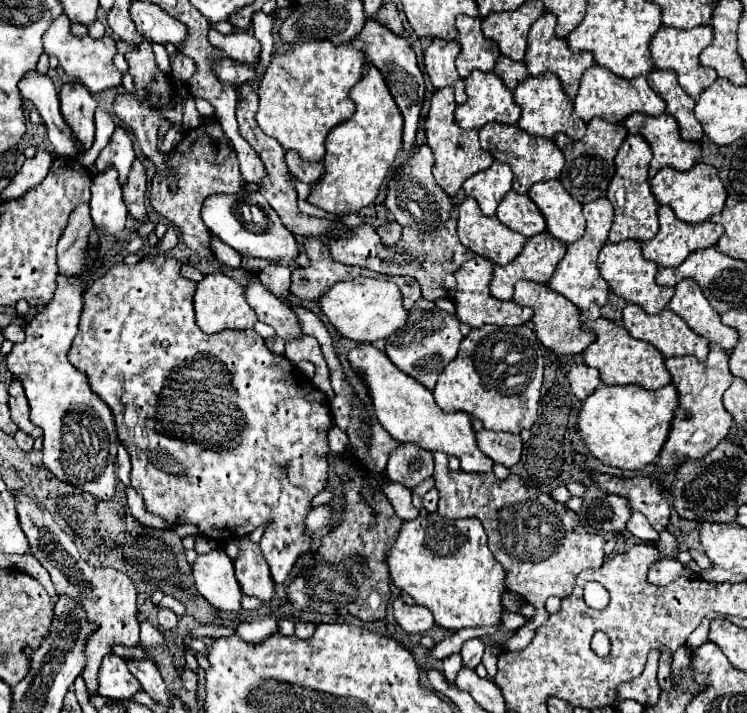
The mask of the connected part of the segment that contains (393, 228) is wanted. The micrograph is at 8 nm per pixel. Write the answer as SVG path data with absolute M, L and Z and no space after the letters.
M387 223L387 225L381 225L379 229L377 229L377 235L381 237L381 241L385 243L385 245L395 245L395 243L399 243L399 239L401 239L401 225L399 223Z

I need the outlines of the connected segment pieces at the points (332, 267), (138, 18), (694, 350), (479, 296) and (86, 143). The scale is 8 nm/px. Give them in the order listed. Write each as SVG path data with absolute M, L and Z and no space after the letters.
M303 237L303 247L311 259L311 265L301 271L293 271L291 275L291 291L299 299L319 301L319 297L325 295L325 291L335 283L369 275L365 269L337 263L321 239Z
M135 1L131 3L131 17L137 25L137 29L145 35L145 39L153 43L173 43L179 45L185 41L185 35L189 35L189 29L167 15L159 5L149 1Z
M627 303L627 307L623 309L623 325L625 329L637 337L637 339L643 339L651 345L655 345L665 357L679 357L679 355L695 355L699 361L705 361L707 359L707 353L709 353L709 341L701 335L697 335L691 327L687 327L687 323L673 311L669 309L663 309L661 313L657 315L649 315L645 313L641 307L637 307L635 303Z
M473 257L467 263L463 263L455 277L457 277L457 295L455 295L455 307L457 307L457 317L461 323L467 323L471 327L483 327L487 323L493 325L523 325L527 323L533 313L527 307L521 307L517 303L511 301L499 301L493 299L493 295L489 295L489 279L493 277L493 267L495 263L491 259L481 259L481 257Z
M65 83L59 91L59 101L61 101L61 113L65 121L71 125L73 135L81 141L83 149L89 149L95 137L95 121L93 121L93 113L97 109L95 97L81 83Z

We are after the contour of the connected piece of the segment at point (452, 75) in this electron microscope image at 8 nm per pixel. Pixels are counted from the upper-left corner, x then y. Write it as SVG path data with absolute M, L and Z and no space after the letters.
M433 39L431 45L425 51L425 69L435 89L451 85L455 89L455 101L465 103L465 81L457 75L455 59L459 55L459 43L457 41L445 41L445 39Z

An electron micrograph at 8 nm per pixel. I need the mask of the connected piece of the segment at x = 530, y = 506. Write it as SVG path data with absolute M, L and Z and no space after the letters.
M435 451L433 457L435 487L441 497L437 511L449 519L477 517L489 537L491 553L507 571L507 587L527 597L527 603L535 605L537 609L531 623L521 627L503 645L505 651L517 651L517 647L525 647L531 641L533 631L549 619L545 601L549 597L565 599L565 595L571 595L573 583L583 569L597 569L603 565L603 547L607 541L601 535L585 533L585 527L579 523L575 511L527 485L517 475L509 475L505 481L501 481L493 473L477 475L465 471L449 471L449 457L445 453Z

